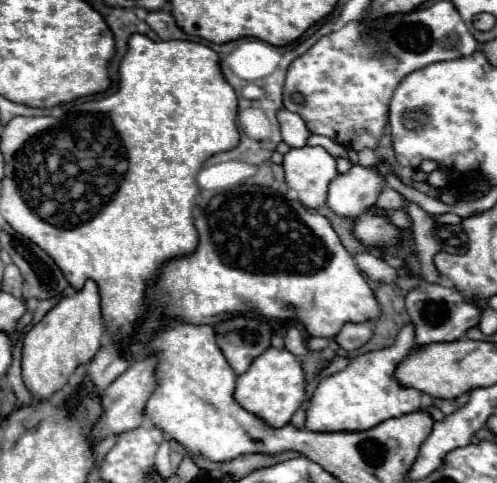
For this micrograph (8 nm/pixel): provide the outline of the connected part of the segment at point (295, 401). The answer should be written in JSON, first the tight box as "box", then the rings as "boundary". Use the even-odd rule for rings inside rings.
{"box":[235,348,305,428],"boundary":[[[267,348],[255,362],[249,366],[245,374],[237,378],[235,388],[235,400],[241,408],[261,418],[271,428],[283,428],[289,424],[291,416],[297,412],[297,408],[303,402],[305,394],[305,376],[299,360],[287,352],[277,348]]]}

